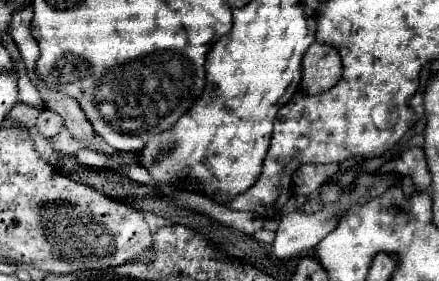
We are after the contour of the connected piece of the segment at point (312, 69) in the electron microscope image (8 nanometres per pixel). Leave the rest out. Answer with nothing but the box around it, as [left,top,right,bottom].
[300,43,342,95]

